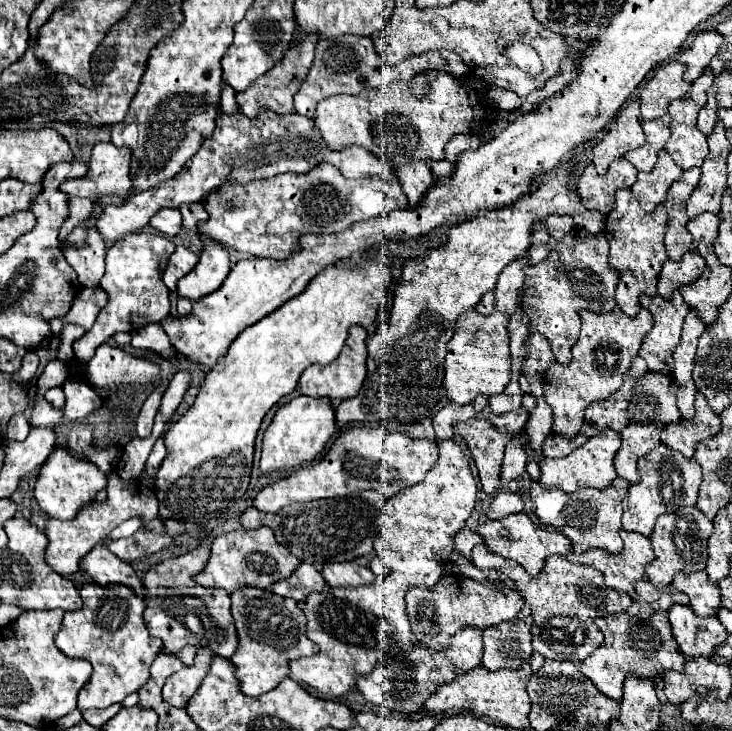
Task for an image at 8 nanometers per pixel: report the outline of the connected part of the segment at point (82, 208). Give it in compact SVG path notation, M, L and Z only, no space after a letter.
M70 197L70 199L68 199L68 217L66 217L64 225L60 227L60 239L64 241L64 237L66 237L76 225L80 225L80 221L84 221L84 217L88 217L90 211L92 211L92 201L90 201L90 199Z

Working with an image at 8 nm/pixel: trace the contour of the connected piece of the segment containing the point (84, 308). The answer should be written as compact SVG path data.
M100 287L82 289L70 307L70 311L61 318L54 318L48 322L53 336L53 346L57 348L60 342L60 333L66 323L82 325L84 329L92 327L92 321L96 319L98 311L104 307L104 291Z

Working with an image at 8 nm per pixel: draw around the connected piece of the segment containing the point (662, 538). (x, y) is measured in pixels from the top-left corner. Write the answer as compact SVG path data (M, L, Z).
M684 507L682 511L660 515L650 535L656 559L646 565L646 577L656 585L668 585L674 573L678 571L692 573L704 569L708 561L706 541L710 535L712 535L712 521L698 507Z

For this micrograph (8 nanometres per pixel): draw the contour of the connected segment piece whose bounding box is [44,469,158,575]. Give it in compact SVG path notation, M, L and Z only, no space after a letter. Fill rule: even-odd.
M110 469L106 473L108 477L108 499L106 501L92 501L86 503L78 509L76 517L70 521L58 521L58 519L46 519L46 537L48 537L48 547L44 553L44 561L60 575L70 575L74 571L78 571L78 561L80 557L84 557L94 545L108 541L108 533L118 527L122 521L140 515L144 519L144 523L148 523L150 519L158 517L158 501L156 501L156 493L152 489L148 489L144 483L140 483L138 479L132 481L122 481L122 477Z

